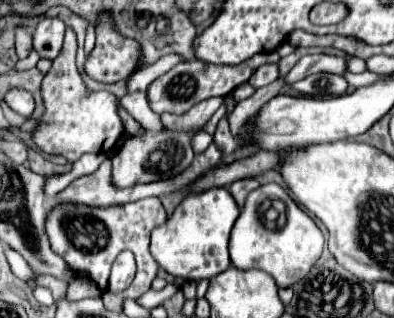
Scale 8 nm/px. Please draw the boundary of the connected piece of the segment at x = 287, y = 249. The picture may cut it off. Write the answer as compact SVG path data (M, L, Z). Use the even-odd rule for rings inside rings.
M268 183L258 187L248 195L248 201L240 213L240 217L234 223L232 235L230 235L230 259L236 269L260 269L274 277L278 287L292 287L300 279L308 275L308 271L316 265L316 261L322 255L324 247L324 235L314 223L314 219L304 213L288 195L288 191L282 185ZM266 199L280 199L286 203L286 215L288 221L282 231L268 231L260 223L260 205Z

